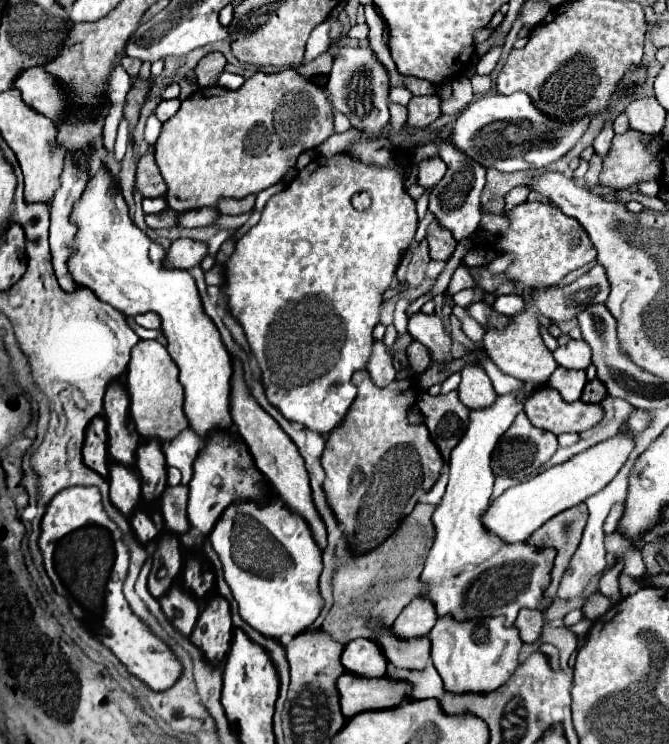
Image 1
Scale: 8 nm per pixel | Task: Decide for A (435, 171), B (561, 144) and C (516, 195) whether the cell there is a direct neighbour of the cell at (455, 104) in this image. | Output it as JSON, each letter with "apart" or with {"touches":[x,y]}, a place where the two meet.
{"A":"apart","B":{"touches":[466,105]},"C":"apart"}

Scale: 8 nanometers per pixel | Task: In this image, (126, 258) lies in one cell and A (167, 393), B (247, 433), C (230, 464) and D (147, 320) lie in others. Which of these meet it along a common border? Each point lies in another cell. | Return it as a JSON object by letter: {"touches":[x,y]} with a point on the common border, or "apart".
{"A":{"touches":[180,383]},"B":{"touches":[229,393]},"C":{"touches":[216,428]},"D":{"touches":[154,313]}}

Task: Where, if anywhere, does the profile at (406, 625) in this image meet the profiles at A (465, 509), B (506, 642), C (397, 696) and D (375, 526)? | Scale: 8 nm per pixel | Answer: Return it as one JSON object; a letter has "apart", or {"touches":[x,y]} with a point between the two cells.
{"A":{"touches":[432,601]},"B":{"touches":[432,626]},"C":"apart","D":"apart"}

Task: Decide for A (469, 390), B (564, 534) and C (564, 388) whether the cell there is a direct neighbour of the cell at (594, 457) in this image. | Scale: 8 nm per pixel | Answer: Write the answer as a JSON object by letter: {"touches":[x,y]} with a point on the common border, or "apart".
{"A":"apart","B":{"touches":[553,517]},"C":"apart"}

